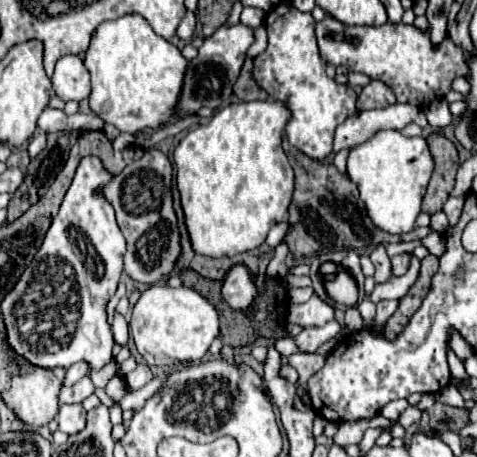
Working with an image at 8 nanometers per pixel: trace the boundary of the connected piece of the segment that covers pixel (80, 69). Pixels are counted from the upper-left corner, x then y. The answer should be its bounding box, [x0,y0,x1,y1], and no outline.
[52,55,90,101]

